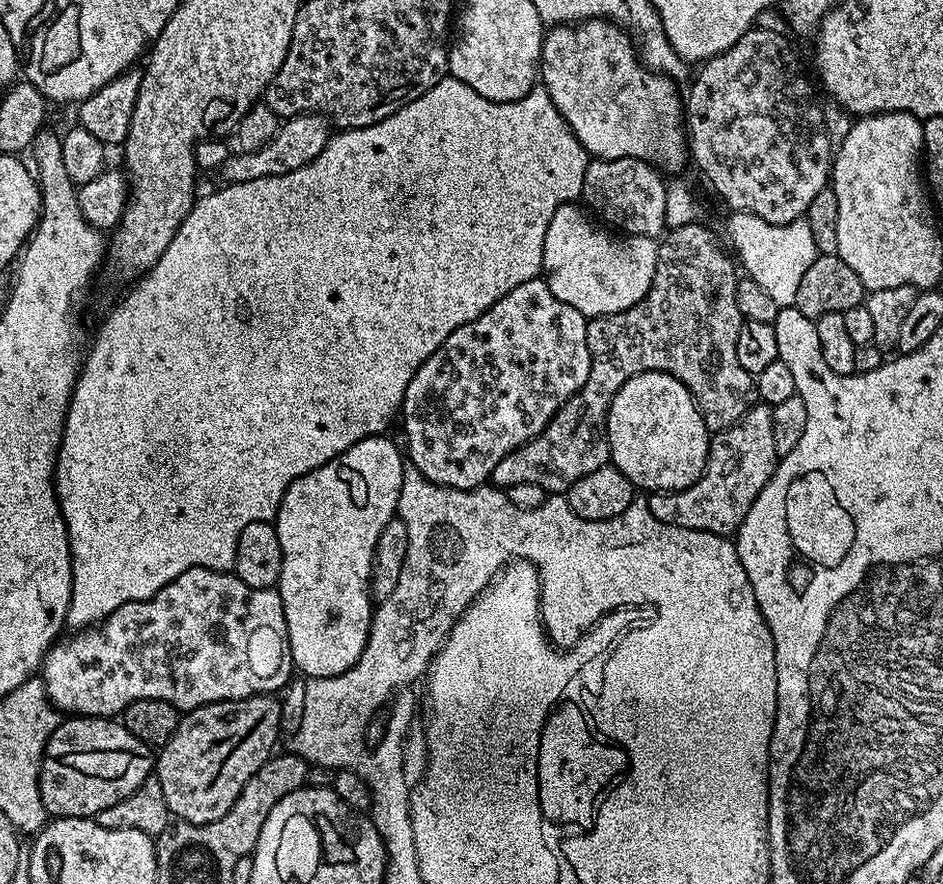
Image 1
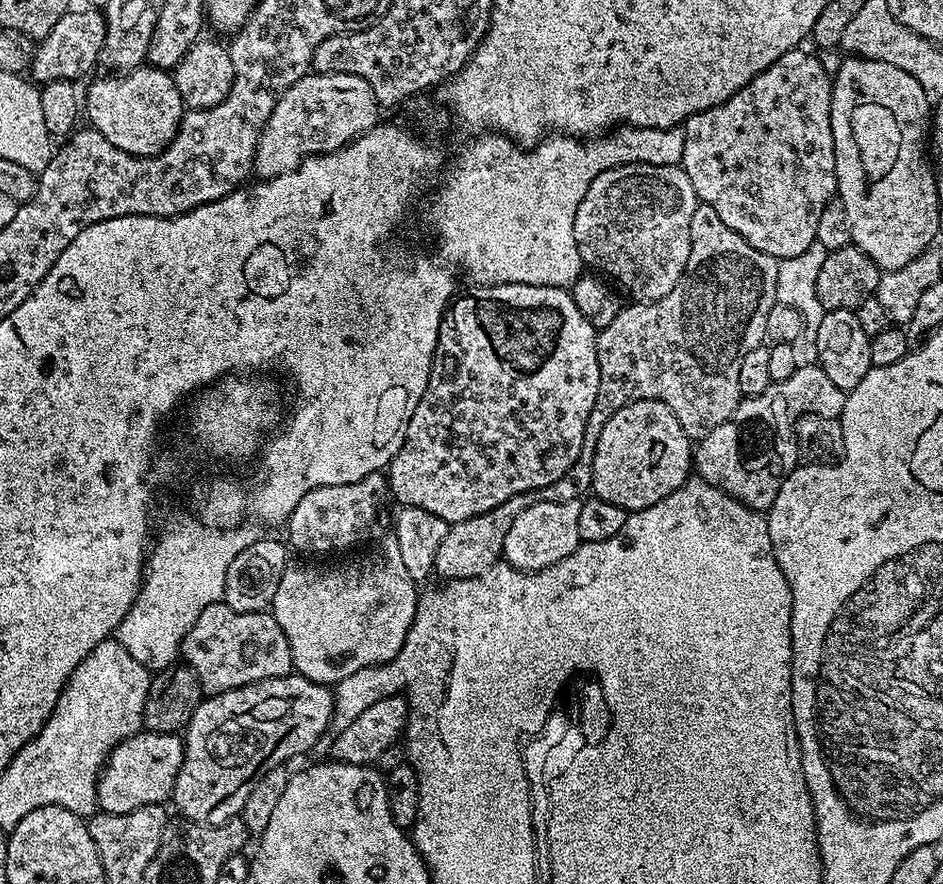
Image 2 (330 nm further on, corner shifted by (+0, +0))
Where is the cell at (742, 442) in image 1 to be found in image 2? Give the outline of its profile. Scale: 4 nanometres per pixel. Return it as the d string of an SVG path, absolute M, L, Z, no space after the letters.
M819 366L797 367L790 378L773 382L762 394L741 399L734 414L695 445L695 475L727 496L741 500L747 508L767 513L782 482L798 464L794 418L805 412L839 417L845 399L845 389L834 386Z

